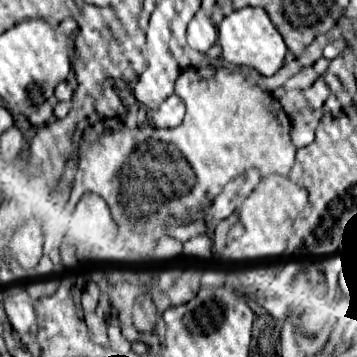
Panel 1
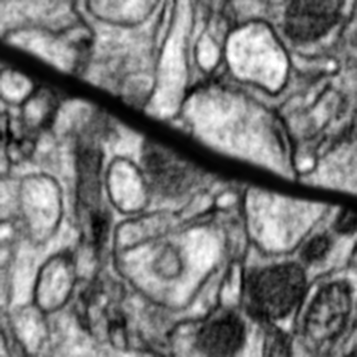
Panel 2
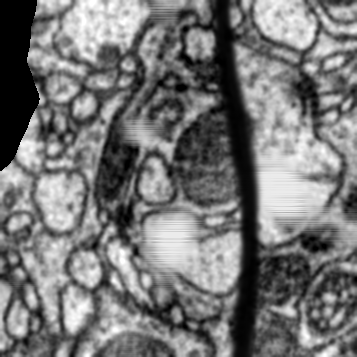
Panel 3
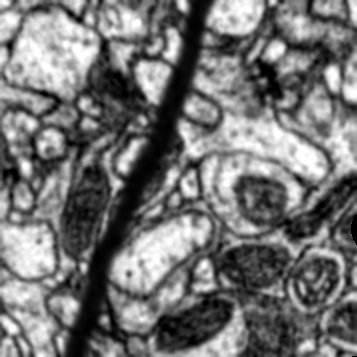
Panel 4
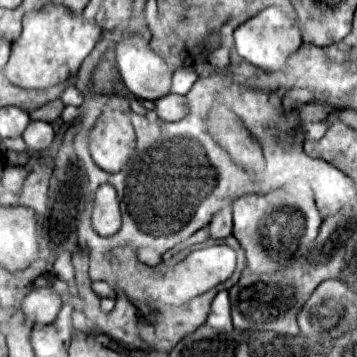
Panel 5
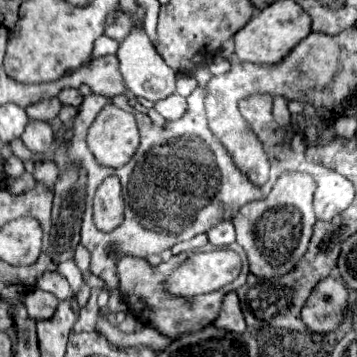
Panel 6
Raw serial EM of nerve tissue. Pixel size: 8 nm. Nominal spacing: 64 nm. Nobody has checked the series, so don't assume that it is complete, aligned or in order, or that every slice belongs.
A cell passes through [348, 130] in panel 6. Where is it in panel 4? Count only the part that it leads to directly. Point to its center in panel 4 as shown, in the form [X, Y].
[333, 74]

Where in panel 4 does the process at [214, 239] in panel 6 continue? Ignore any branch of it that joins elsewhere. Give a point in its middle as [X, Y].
[189, 188]

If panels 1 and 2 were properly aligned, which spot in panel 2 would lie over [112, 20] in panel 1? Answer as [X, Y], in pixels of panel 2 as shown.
[130, 38]

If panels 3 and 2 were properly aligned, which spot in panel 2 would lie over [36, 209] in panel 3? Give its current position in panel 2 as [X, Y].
[14, 217]

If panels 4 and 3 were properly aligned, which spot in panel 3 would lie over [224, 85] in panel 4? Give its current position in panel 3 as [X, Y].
[267, 96]

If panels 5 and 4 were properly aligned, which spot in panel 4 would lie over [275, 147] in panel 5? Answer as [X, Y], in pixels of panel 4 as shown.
[238, 110]

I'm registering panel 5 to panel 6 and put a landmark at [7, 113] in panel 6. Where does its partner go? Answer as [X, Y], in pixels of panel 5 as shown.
[9, 113]

